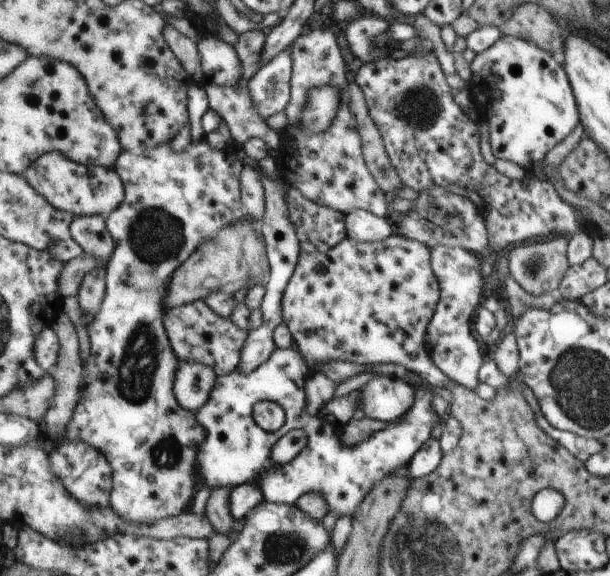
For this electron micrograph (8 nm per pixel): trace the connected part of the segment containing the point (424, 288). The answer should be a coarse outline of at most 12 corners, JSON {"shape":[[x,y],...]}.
{"shape":[[429,248],[301,252],[283,322],[311,373],[392,363],[450,390]]}

